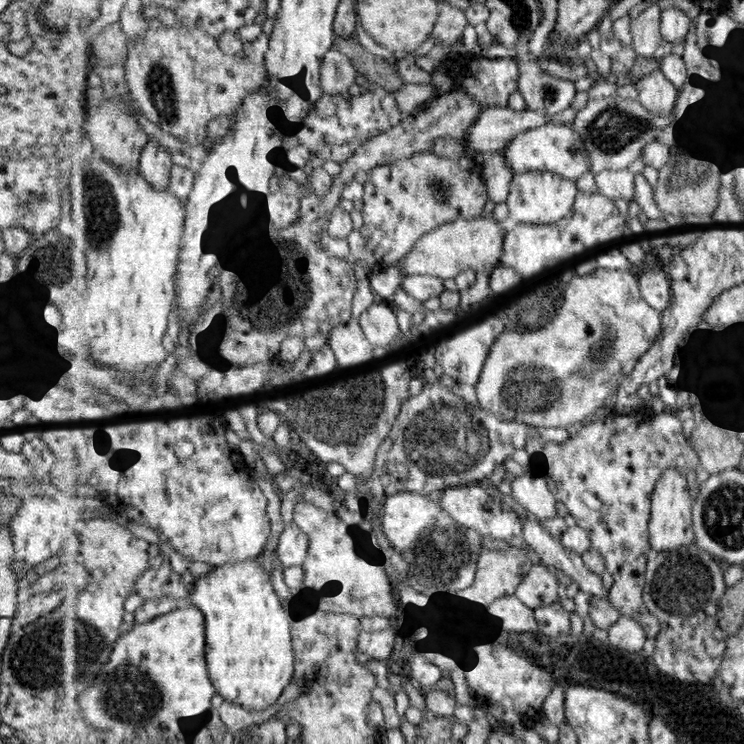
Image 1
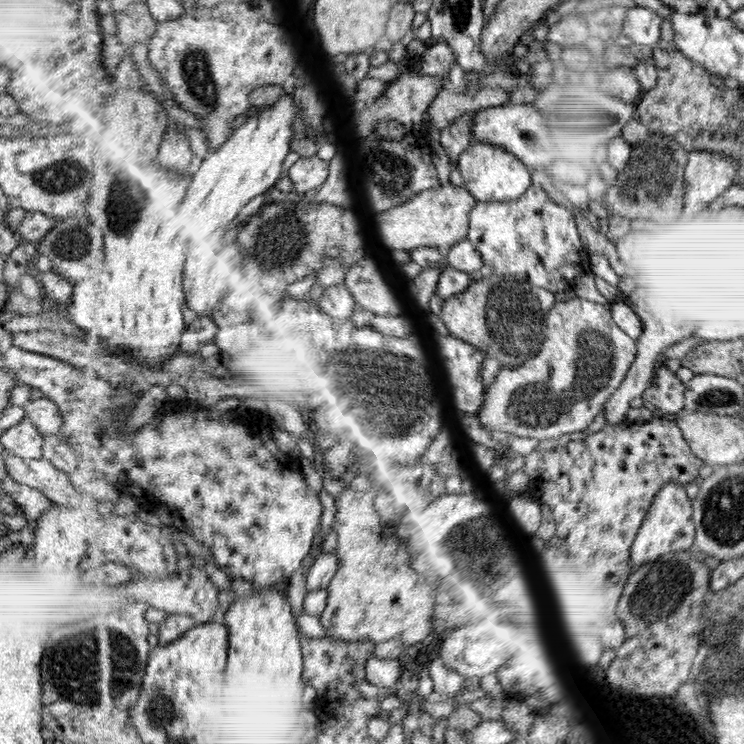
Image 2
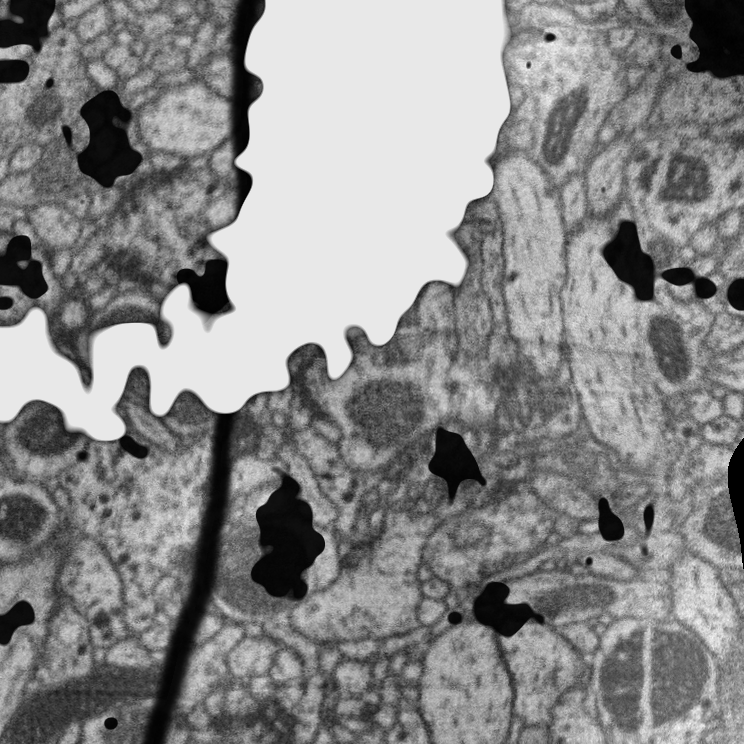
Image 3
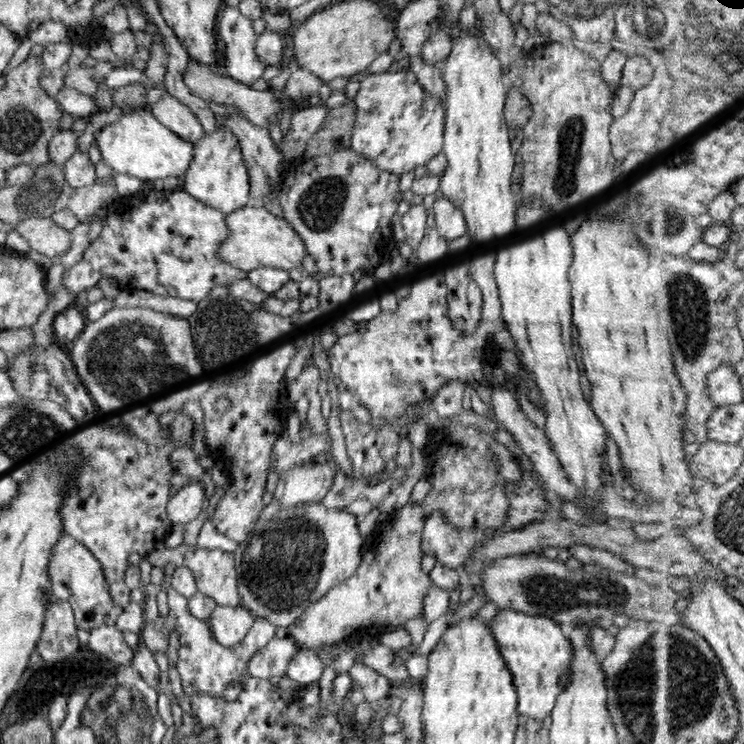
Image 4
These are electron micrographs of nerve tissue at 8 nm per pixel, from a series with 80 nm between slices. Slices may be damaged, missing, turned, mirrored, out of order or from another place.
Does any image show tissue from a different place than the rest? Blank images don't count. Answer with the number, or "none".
none

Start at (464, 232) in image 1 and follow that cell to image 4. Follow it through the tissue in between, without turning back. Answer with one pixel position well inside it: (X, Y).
(258, 239)

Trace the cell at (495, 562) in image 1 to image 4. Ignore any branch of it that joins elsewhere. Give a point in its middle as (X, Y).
(213, 573)

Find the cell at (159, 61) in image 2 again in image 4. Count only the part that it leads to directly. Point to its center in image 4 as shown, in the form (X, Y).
(566, 163)

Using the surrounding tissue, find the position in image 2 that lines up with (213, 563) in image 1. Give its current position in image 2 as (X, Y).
(241, 576)

